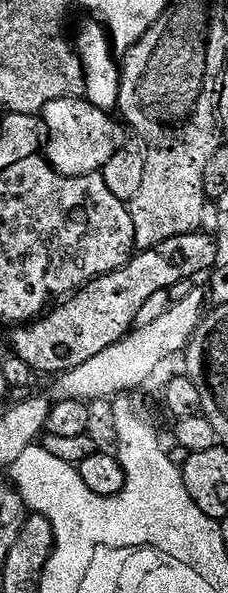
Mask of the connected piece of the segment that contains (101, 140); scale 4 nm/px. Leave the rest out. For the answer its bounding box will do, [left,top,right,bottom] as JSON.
[43,99,119,175]

